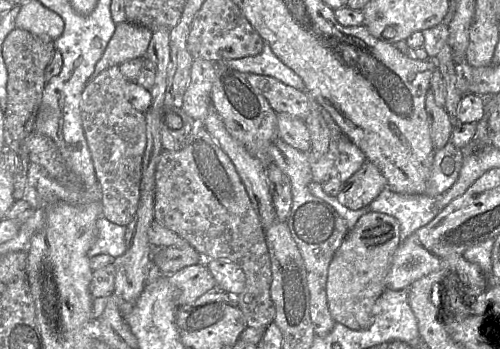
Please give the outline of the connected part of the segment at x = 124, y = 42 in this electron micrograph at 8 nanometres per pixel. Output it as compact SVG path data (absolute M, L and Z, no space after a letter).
M129 21L116 24L114 34L96 63L89 81L109 67L119 66L133 58L145 57L152 34L153 31L149 28Z

